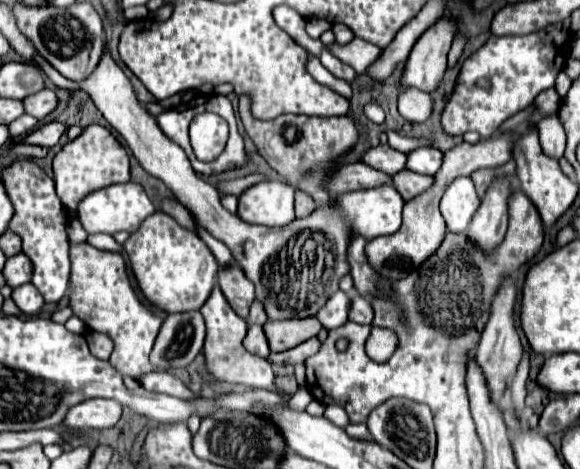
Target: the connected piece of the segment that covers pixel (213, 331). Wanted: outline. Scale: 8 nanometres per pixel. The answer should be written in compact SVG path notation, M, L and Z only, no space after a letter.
M214 287L210 299L202 305L200 313L206 319L206 341L204 341L204 363L206 371L214 381L224 381L224 383L236 383L236 385L246 385L254 389L268 389L272 391L274 383L274 373L272 365L264 357L256 357L244 347L244 337L248 331L248 323L238 317L228 301L224 299L220 287Z

